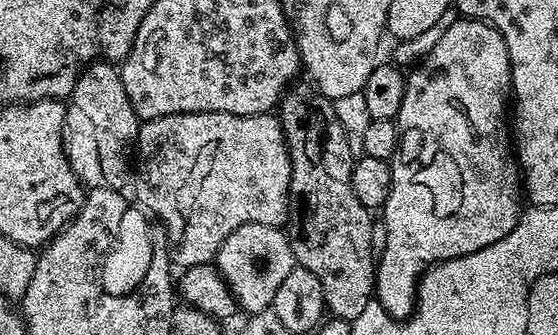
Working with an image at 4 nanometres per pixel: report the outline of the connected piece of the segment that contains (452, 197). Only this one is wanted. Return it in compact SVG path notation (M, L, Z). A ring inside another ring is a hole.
M450 20L440 30L440 33L442 32L441 38L430 47L429 54L413 70L408 70L405 78L405 94L395 118L397 128L401 130L401 141L397 144L397 154L394 155L391 162L391 191L383 206L383 214L385 213L383 222L387 229L387 239L380 250L377 261L375 297L392 317L398 319L408 319L413 316L413 311L417 307L417 287L420 285L421 277L425 274L426 269L441 261L450 261L456 257L471 255L471 251L483 251L483 247L491 247L491 243L499 243L499 239L503 239L503 235L512 231L523 212L523 178L515 156L515 145L511 140L511 125L507 120L507 114L511 109L511 90L513 88L507 43L497 28L485 21L456 20L453 22Z

